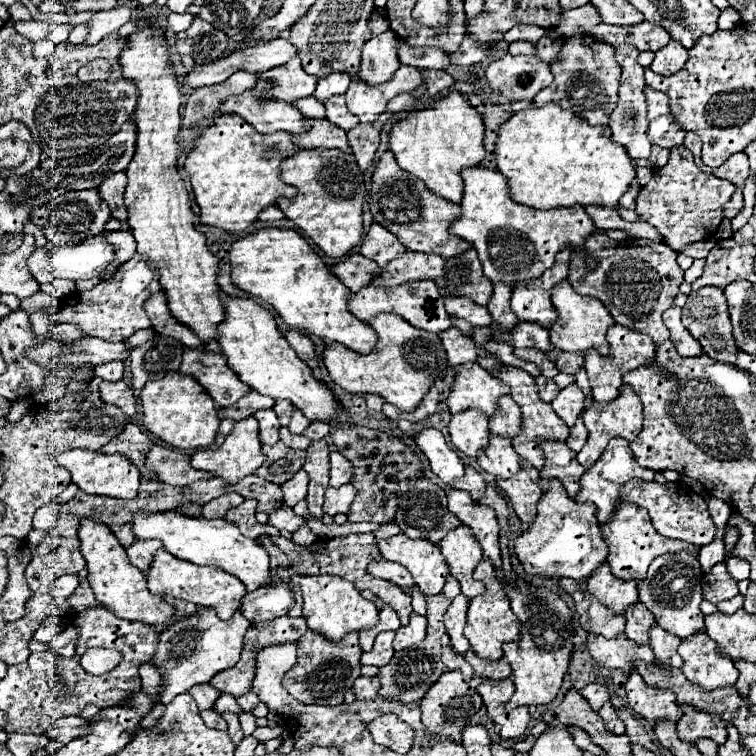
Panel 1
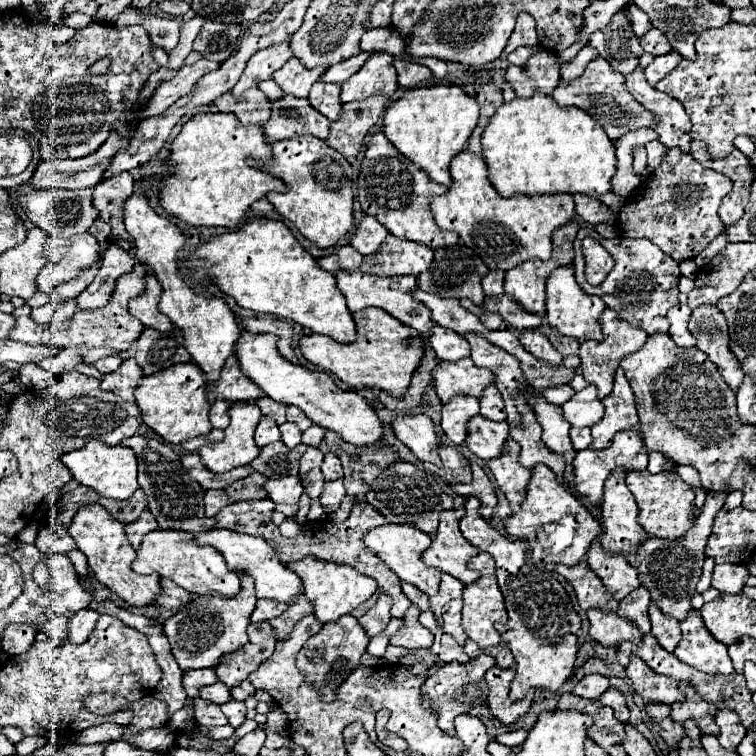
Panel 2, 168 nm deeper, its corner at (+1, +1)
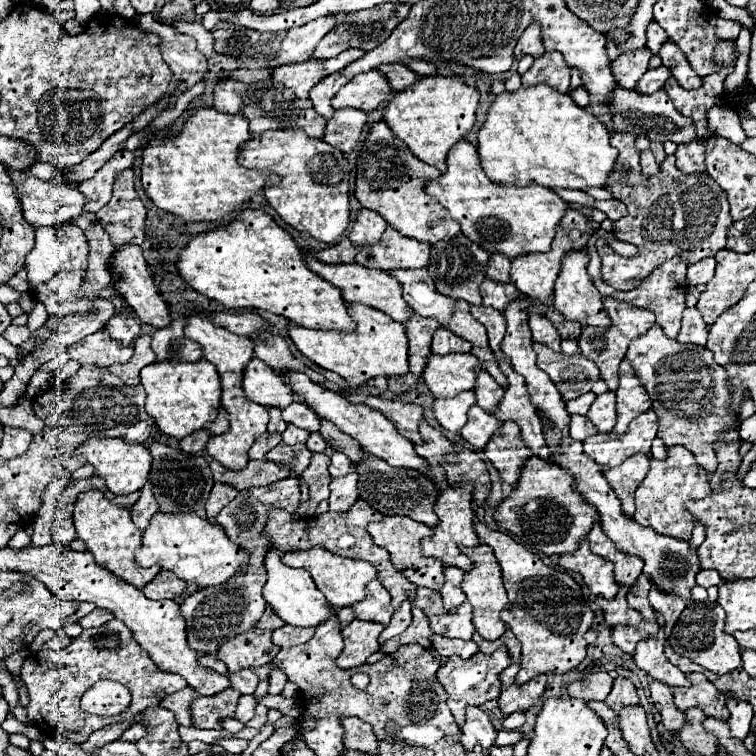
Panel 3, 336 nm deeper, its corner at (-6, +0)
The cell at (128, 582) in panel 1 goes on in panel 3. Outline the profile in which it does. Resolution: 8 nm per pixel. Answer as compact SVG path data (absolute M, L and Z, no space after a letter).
M87 490L81 492L75 500L75 510L73 510L73 522L77 528L77 536L85 542L87 550L93 554L95 562L101 564L103 568L115 572L119 578L127 580L129 584L143 588L147 582L151 582L159 574L159 566L151 568L141 568L135 562L135 552L139 550L141 544L141 530L131 522L131 512L127 508L121 508L113 504L111 500L105 498L101 490Z

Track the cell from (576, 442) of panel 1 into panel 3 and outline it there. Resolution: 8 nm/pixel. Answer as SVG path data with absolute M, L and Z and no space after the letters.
M571 416L571 420L569 420L569 436L573 440L583 442L587 436L591 436L595 432L597 432L597 428L595 428L595 424L591 424L591 420L587 416Z

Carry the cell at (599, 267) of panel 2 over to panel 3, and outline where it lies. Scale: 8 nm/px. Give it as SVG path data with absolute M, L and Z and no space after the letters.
M615 132L611 136L611 144L618 149L619 155L616 169L609 176L605 188L613 194L613 198L627 206L627 216L613 222L615 238L637 246L639 252L627 258L617 254L607 242L597 242L597 250L603 260L603 280L617 290L637 288L647 274L675 254L683 254L691 264L715 256L725 248L727 228L733 222L727 196L719 184L715 184L707 174L683 176L683 172L675 166L675 156L667 156L663 160L659 174L649 178L641 176L640 153L635 147L635 139L634 134L623 132Z

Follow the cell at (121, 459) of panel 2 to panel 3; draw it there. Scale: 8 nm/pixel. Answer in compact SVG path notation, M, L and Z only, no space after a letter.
M89 436L79 448L77 454L81 454L89 464L95 466L95 472L105 480L107 488L113 494L131 494L143 488L143 484L147 482L149 470L151 470L151 462L153 456L151 452L141 444L127 444L123 438L97 438L97 436Z

